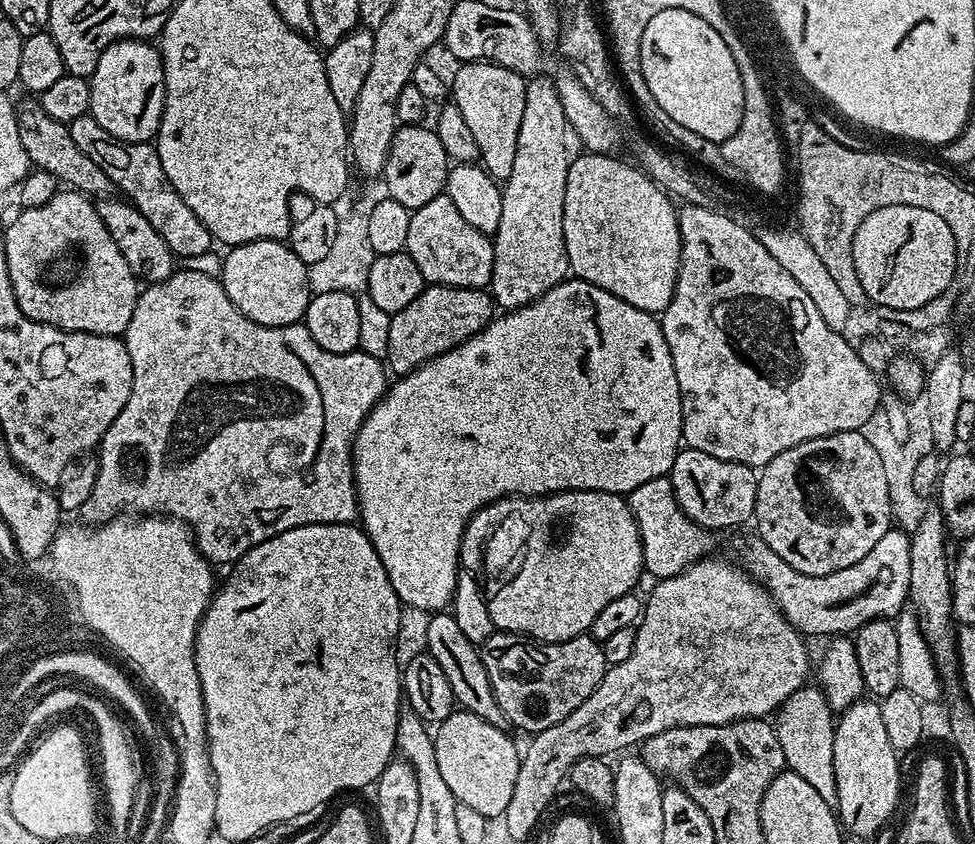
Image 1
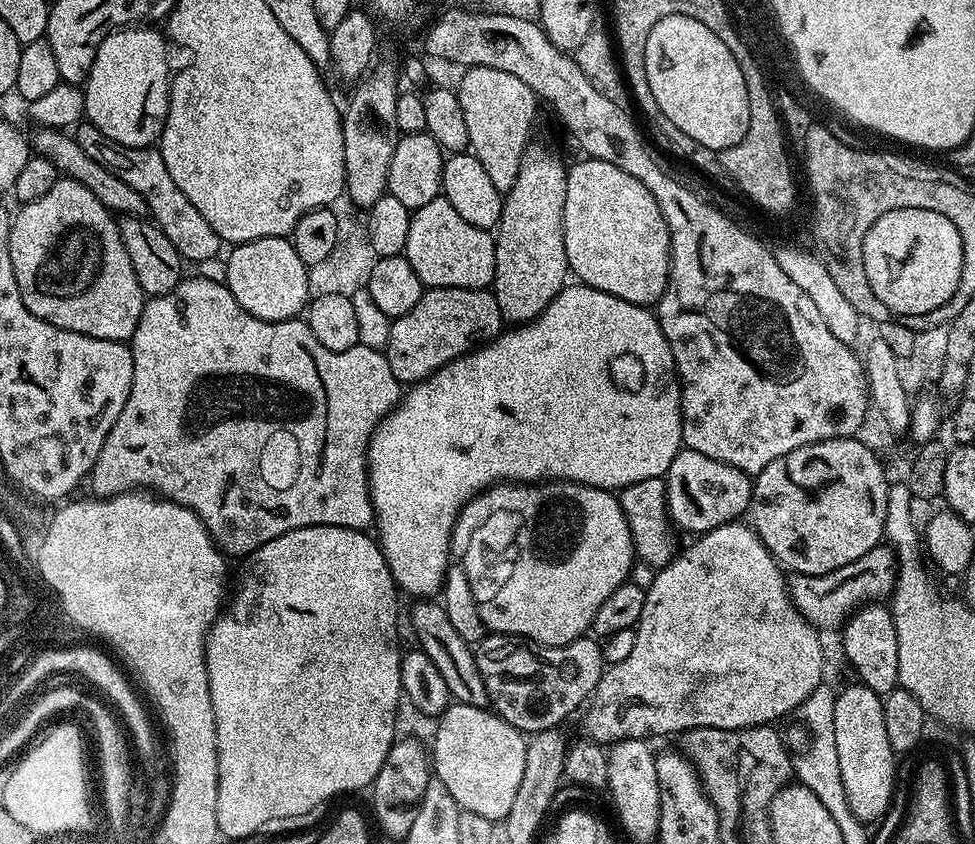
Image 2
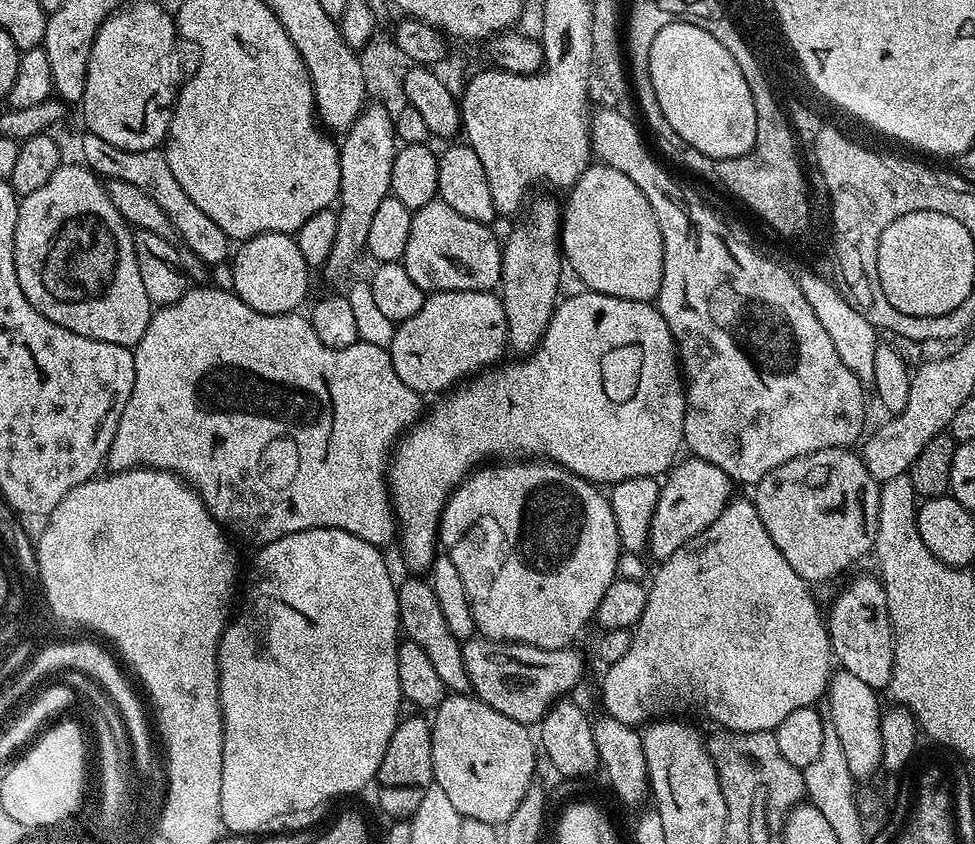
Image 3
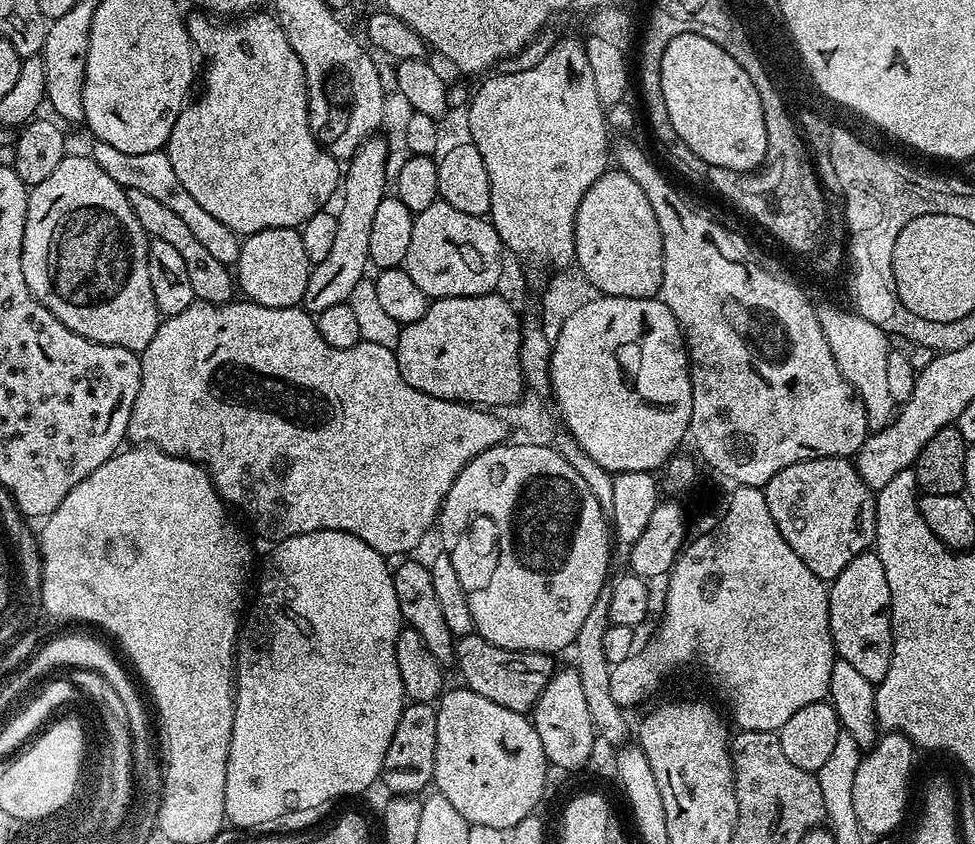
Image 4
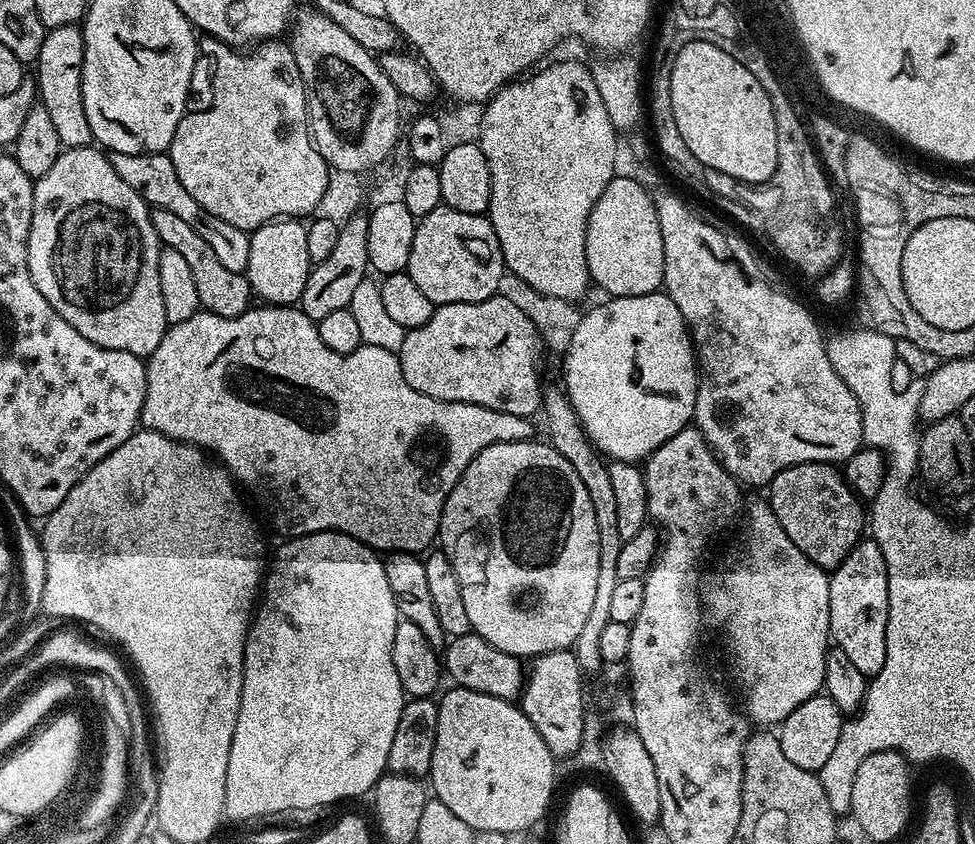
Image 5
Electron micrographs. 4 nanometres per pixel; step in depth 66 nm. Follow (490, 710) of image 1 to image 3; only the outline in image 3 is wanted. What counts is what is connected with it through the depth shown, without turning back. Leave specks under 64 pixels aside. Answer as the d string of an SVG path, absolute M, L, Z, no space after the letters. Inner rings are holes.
M427 579L400 580L398 594L398 610L400 611L400 627L403 635L413 640L422 650L426 650L426 658L438 670L438 678L442 678L445 689L452 694L468 694L472 692L470 674L466 674L466 662L462 662L461 641L450 634L450 626L446 626L446 617L438 606L438 598L434 598L434 590Z

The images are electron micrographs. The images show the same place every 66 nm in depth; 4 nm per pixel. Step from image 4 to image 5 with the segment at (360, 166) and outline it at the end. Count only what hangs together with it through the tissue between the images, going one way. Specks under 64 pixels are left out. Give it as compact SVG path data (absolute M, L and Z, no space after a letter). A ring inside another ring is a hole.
M356 214L347 223L340 224L338 242L330 253L330 258L326 258L326 262L315 265L309 271L308 281L300 295L298 306L311 320L317 322L327 318L333 310L348 307L358 282L366 278L368 267L368 218L367 215Z

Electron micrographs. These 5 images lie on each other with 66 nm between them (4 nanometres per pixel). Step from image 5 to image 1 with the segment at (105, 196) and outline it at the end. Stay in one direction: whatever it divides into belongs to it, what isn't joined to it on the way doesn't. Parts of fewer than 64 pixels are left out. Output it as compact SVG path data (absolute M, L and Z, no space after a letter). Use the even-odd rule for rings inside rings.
M61 190L57 192L54 198L50 198L50 202L46 206L26 208L17 211L17 213L17 216L12 220L12 225L4 232L2 243L6 246L6 266L10 274L14 298L18 302L22 314L26 314L26 318L31 320L37 320L43 324L60 328L63 332L89 332L99 336L123 337L126 326L130 326L130 314L134 314L134 306L138 295L138 281L130 270L130 266L126 266L126 258L122 258L122 250L118 250L118 246L114 246L114 238L110 238L110 230L106 230L102 218L98 218L95 203L82 192Z

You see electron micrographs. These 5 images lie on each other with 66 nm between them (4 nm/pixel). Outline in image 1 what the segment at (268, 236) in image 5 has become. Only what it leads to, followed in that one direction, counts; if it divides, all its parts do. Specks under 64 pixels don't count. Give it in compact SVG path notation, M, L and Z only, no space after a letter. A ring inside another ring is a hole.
M255 240L249 244L229 247L227 252L223 257L222 283L230 302L234 302L234 306L238 306L246 318L271 328L303 321L310 299L309 265L304 264L287 243L279 240Z

